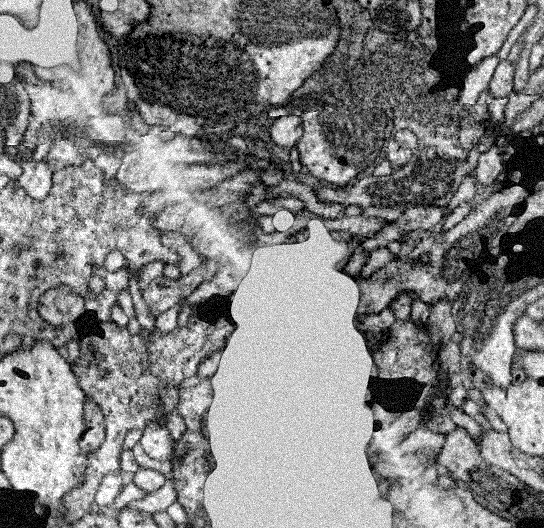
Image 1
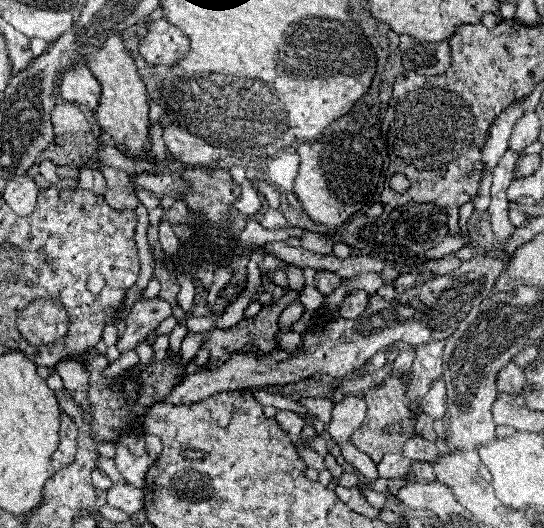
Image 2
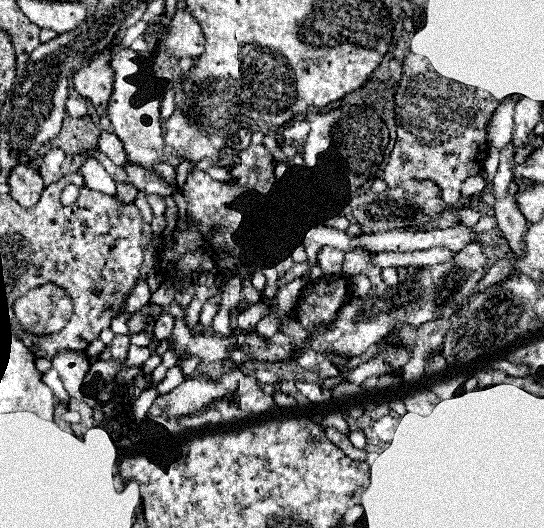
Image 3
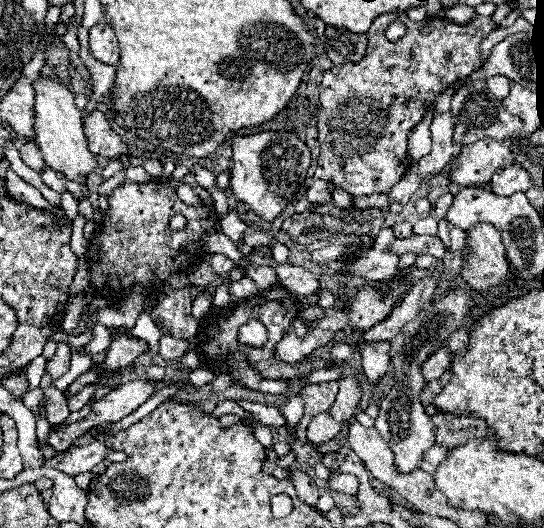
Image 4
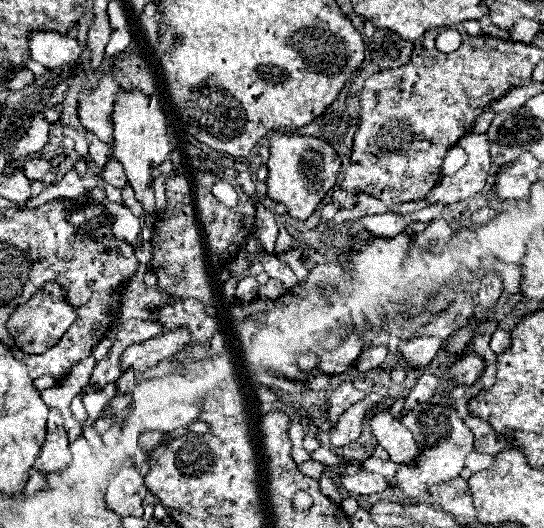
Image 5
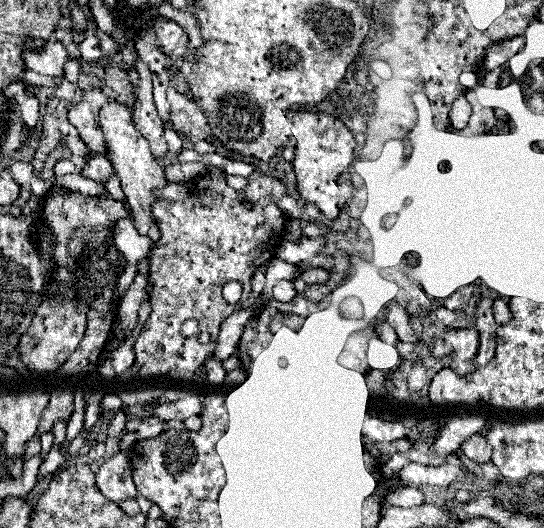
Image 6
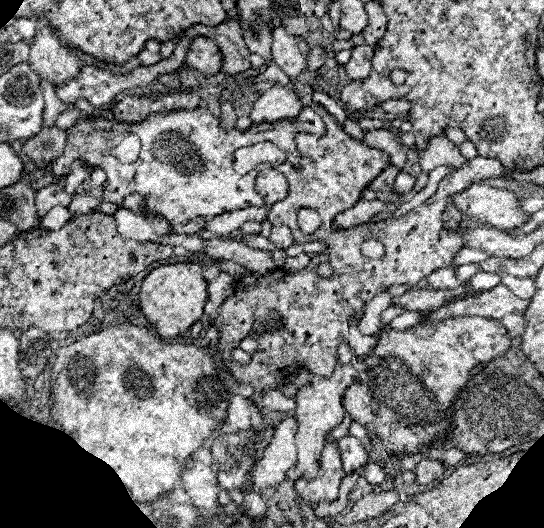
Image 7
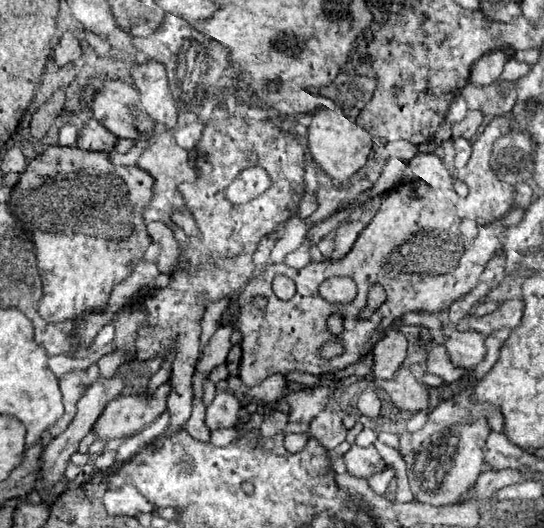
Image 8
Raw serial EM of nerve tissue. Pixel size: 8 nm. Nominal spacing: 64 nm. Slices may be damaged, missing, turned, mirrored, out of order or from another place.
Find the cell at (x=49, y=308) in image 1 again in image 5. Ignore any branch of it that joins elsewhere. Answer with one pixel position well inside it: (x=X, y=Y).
(x=37, y=325)

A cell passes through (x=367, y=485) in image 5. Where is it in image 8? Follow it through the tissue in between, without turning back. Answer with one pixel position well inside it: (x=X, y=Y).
(x=361, y=462)

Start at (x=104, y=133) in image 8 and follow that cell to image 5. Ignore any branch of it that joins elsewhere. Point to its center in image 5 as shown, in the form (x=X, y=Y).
(x=114, y=173)

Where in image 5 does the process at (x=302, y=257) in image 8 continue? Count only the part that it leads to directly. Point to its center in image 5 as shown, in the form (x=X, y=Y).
(x=246, y=290)

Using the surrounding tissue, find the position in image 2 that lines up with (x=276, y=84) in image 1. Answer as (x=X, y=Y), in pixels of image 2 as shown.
(x=304, y=122)

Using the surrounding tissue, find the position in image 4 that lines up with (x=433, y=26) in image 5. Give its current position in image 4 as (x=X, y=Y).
(x=382, y=16)

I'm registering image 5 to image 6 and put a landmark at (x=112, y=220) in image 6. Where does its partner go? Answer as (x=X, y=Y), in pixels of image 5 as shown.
(x=121, y=216)

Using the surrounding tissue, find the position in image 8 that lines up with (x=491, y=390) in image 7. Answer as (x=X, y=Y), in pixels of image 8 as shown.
(x=19, y=266)

